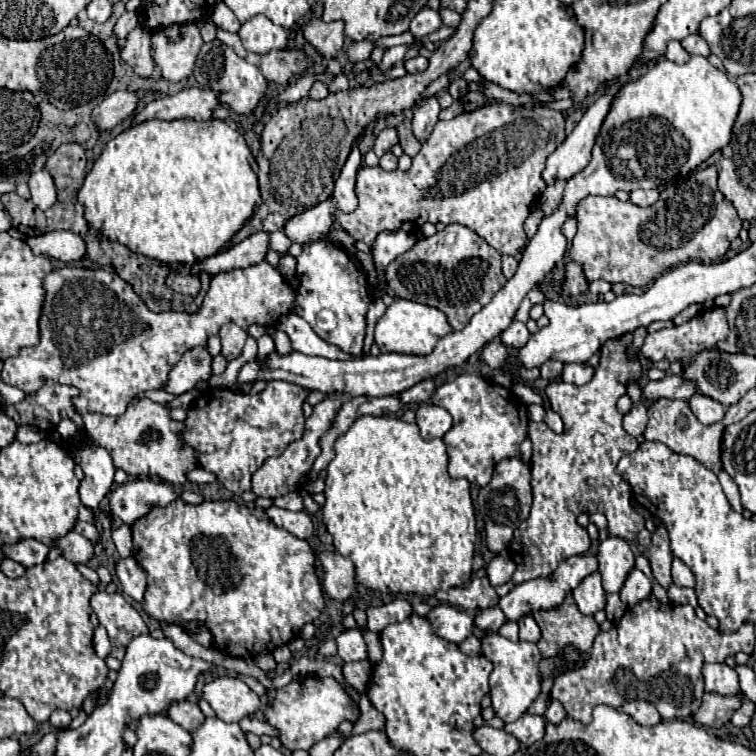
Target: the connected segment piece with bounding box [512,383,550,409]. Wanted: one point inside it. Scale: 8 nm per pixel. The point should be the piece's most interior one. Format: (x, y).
(526, 394)

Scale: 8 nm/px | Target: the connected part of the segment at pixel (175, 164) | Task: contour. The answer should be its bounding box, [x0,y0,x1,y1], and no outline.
[78,119,262,265]

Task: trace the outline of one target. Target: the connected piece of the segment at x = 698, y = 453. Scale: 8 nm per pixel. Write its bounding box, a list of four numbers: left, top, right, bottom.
[646,399,740,473]

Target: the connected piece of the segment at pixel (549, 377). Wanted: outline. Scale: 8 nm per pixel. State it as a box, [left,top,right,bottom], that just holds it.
[540,359,564,381]

